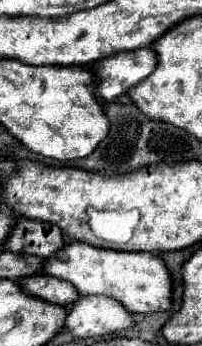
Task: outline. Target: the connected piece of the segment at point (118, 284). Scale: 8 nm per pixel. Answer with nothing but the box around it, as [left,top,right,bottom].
[43,241,173,315]

